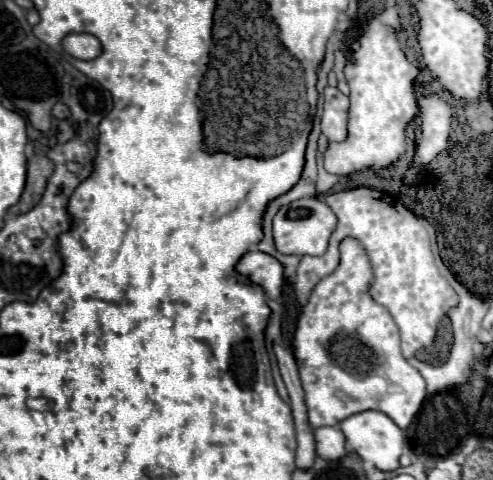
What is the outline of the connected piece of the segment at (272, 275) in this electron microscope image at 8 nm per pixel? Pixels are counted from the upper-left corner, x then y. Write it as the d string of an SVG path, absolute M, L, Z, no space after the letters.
M250 249L236 267L242 275L246 275L250 281L258 283L270 299L278 299L284 283L284 265L262 251Z

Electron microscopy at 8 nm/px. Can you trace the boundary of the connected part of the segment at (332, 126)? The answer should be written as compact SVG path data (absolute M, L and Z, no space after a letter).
M326 87L324 91L324 115L320 121L322 133L334 143L348 137L348 97L342 95L336 87Z

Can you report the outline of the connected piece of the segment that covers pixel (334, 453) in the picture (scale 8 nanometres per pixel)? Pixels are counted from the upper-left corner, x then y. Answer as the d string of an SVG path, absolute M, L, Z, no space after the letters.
M338 427L314 429L316 455L324 461L338 461L346 457L346 437Z

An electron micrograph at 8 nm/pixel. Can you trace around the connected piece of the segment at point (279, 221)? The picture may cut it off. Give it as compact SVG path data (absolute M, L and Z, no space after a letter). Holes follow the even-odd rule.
M318 197L298 199L290 205L284 205L274 217L274 243L276 249L284 255L322 255L328 247L328 239L336 229L336 215L332 209ZM288 215L302 215L300 219L290 219Z

